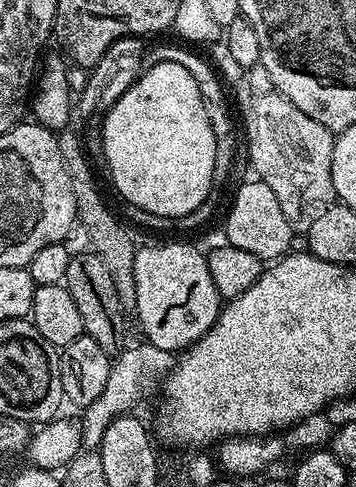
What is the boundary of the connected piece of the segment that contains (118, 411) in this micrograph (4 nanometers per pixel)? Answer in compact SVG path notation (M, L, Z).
M140 342L140 344L129 348L130 346L126 350L120 351L112 361L109 382L105 382L105 390L101 390L101 398L97 398L97 402L82 409L83 440L81 444L84 449L98 449L101 438L111 421L119 415L130 413L134 409L132 408L133 404L141 398L139 393L145 393L154 385L156 387L171 371L175 361L174 353L161 350L146 342Z

